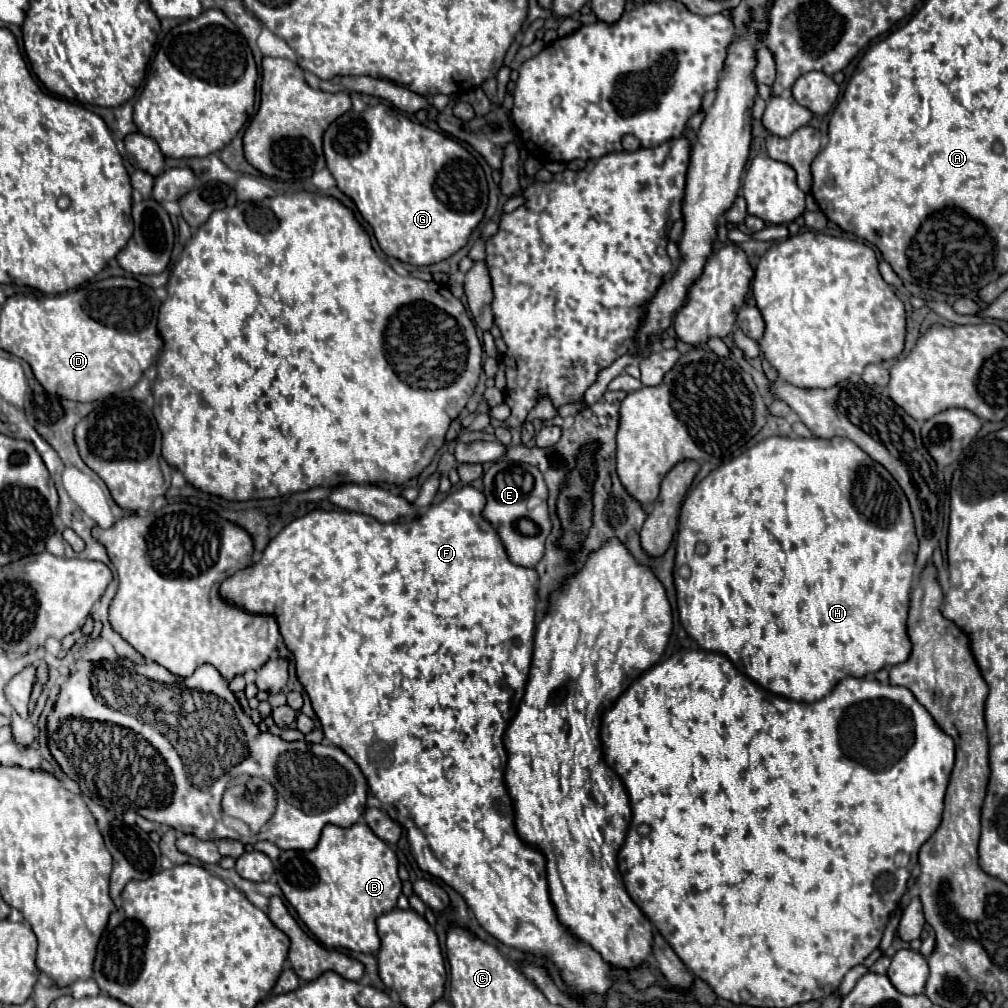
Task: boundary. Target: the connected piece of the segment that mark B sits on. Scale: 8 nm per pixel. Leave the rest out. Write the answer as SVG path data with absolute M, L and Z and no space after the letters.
M355 823L347 829L337 825L325 825L321 839L311 851L281 851L277 877L285 899L297 911L299 919L307 929L329 949L351 949L357 953L375 955L381 949L381 939L377 935L377 919L397 907L401 895L401 879L397 875L397 855L381 841L365 823Z

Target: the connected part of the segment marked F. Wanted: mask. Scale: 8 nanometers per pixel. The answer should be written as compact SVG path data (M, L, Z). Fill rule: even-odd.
M463 487L459 491L449 493L445 501L439 505L431 505L427 513L417 519L409 519L403 523L379 523L369 515L361 513L345 513L345 511L311 511L293 523L289 523L277 537L269 541L263 551L259 563L237 571L227 577L221 585L221 599L229 605L241 607L247 613L263 613L273 615L279 633L287 645L287 649L295 655L297 679L307 691L313 711L321 721L325 739L339 749L343 749L363 771L367 777L369 789L381 801L381 807L403 825L409 837L411 853L421 871L429 873L435 879L445 881L457 893L463 895L469 909L473 911L479 925L497 937L501 943L509 947L517 947L521 951L549 955L551 961L559 967L561 977L577 989L577 993L605 993L611 985L609 977L617 975L617 979L629 979L637 989L645 989L657 981L657 971L651 965L643 965L631 973L623 969L613 969L595 953L589 945L579 943L569 937L567 929L557 921L555 909L549 899L547 881L545 881L545 857L527 847L515 833L513 825L513 809L507 787L503 783L505 773L505 743L503 735L517 713L517 705L521 705L521 697L525 695L525 677L529 677L529 661L533 651L533 631L535 631L535 607L537 607L537 573L535 569L525 569L513 565L503 549L503 543L497 531L481 517L481 509L485 505L485 495L473 487Z

